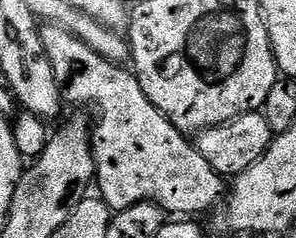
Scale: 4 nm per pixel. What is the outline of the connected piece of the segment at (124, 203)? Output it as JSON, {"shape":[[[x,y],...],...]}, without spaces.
{"shape":[[[43,24],[42,46],[48,55],[48,63],[52,63],[52,71],[56,75],[56,83],[62,88],[63,98],[74,105],[83,105],[92,114],[92,144],[94,147],[94,171],[96,174],[97,192],[102,202],[114,213],[124,211],[136,203],[155,201],[170,215],[198,215],[205,209],[221,202],[224,197],[224,181],[218,172],[200,155],[197,144],[172,124],[156,106],[144,95],[138,78],[129,68],[104,59],[88,47],[88,43],[80,43],[72,31],[64,31],[59,25]]]}

